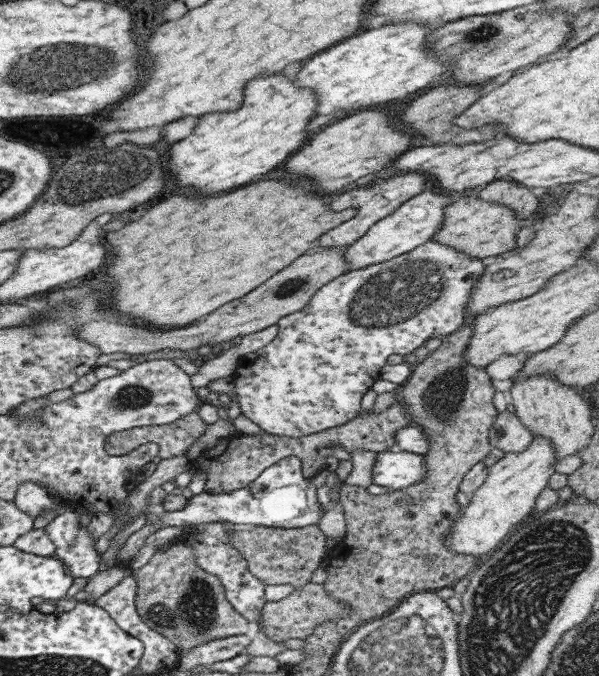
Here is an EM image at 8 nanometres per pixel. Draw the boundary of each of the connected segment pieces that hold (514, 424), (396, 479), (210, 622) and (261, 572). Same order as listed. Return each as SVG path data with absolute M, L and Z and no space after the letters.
M507 410L500 413L489 434L492 448L499 448L505 453L524 452L533 441L533 434L520 422L515 413Z
M382 451L377 453L373 464L372 481L375 485L400 490L418 484L424 478L425 462L423 455Z
M176 537L160 548L150 561L135 571L137 580L136 604L137 613L147 625L169 638L180 651L196 648L205 642L250 633L252 625L247 622L225 597L225 588L218 576L202 570L195 562L195 554L187 546L186 539Z
M310 525L295 529L283 529L256 526L253 530L238 530L234 526L231 531L233 545L247 560L249 571L267 585L291 584L295 588L310 582L312 572L322 563L326 548L326 536L317 527Z

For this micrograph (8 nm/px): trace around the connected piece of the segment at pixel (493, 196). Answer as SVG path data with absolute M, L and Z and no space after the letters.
M501 178L480 190L478 199L490 203L500 203L500 205L512 209L520 218L529 218L533 216L534 211L538 210L540 194L541 191L536 188L528 188L514 182L511 178Z

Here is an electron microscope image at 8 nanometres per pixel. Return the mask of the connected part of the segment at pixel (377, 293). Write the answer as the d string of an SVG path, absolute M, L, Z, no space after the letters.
M430 240L424 245L418 246L414 250L398 257L364 269L347 272L342 276L338 276L336 280L327 282L310 297L303 309L280 318L277 322L279 332L274 341L264 346L261 350L257 350L256 353L246 354L246 356L241 356L239 359L232 384L234 384L234 392L237 396L238 404L240 404L241 413L246 418L250 418L254 424L260 426L265 432L290 438L316 434L351 421L361 412L360 402L362 402L362 397L368 390L372 389L373 382L379 379L380 372L387 365L386 359L390 354L401 354L411 359L412 352L424 346L429 339L435 337L444 338L466 324L469 320L467 302L471 295L471 290L477 280L482 278L488 263L489 261L487 260L472 258L470 255L466 255L465 252L460 252L453 247L440 245L440 243Z

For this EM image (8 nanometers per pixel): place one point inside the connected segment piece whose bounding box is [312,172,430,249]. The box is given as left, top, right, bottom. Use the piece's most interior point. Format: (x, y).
(372, 202)

